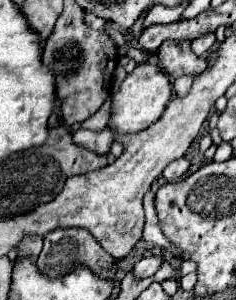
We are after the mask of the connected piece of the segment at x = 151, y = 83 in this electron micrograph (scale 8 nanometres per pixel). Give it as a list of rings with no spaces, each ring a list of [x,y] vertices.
[[[139,64],[131,74],[127,74],[119,92],[113,94],[111,98],[113,98],[113,106],[111,106],[113,116],[109,120],[109,128],[113,128],[119,134],[139,132],[139,130],[145,130],[151,124],[155,124],[159,120],[159,116],[163,116],[165,106],[171,98],[171,84],[159,66]]]

